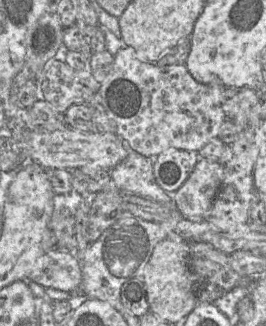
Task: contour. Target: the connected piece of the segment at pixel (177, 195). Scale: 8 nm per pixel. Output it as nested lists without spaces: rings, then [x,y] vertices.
[[[199,159],[185,183],[175,193],[168,194],[181,215],[206,219],[224,176],[217,161]]]

